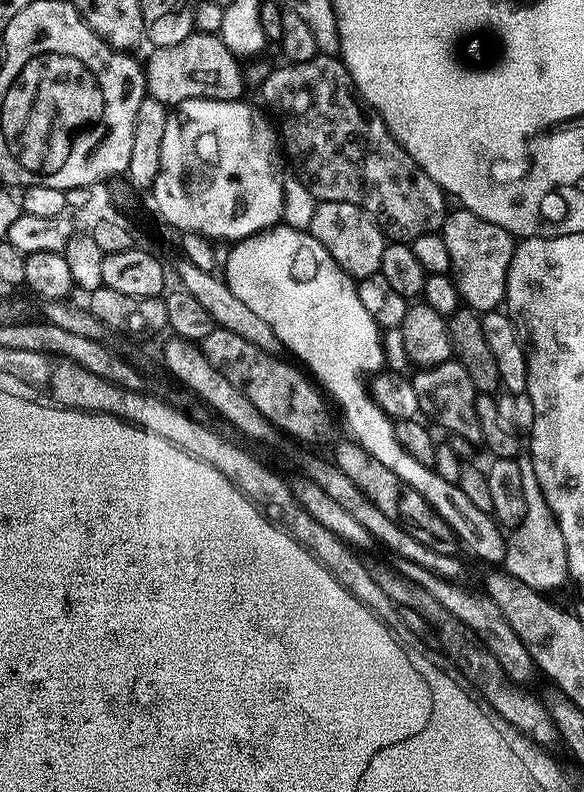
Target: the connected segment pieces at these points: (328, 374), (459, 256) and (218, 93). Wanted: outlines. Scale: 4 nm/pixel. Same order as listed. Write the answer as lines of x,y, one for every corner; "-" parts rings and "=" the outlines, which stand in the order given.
277,226
267,228
265,232
259,232
253,236
248,236
245,240
237,240
231,245
228,252
228,261
224,264
222,279
228,288
249,308
258,314
258,318
263,318
269,325
274,334
278,334
281,345
285,349
289,348
295,359
314,377
315,383
322,386
323,391
336,399
336,404
344,414
344,428
347,439
352,440
366,452
382,462
386,470
394,470
402,482
409,484
422,498
426,498
428,505
441,516
452,528
453,534
461,545
464,544
480,560
496,566
503,561
504,550
506,547
506,536
501,526
496,520
490,518
489,513
478,510
466,494
455,484
450,484
440,478
435,469
427,464
418,462
416,458
410,458
406,450
402,450
402,444
396,438
396,428
393,421
389,420
385,412
373,403
369,389
362,388
362,380
371,377
381,371
384,364
384,340
382,330
370,318
370,313
362,306
362,301
358,299
357,281
353,277
347,276
330,258
326,246
312,237
311,232
296,228
284,228
=
457,207
457,212
449,211
444,217
442,235
446,242
446,251
452,263
451,277
456,281
456,289
460,291
461,301
477,314
499,309
508,295
508,271
514,251
514,237
505,228
494,226
494,222
486,222
478,214
469,212
467,208
=
193,31
178,46
162,46
149,51
148,60
143,65
147,95
158,102
175,106
187,100
238,100
244,92
244,72
240,69
241,61
227,46
220,41
219,35
210,32

